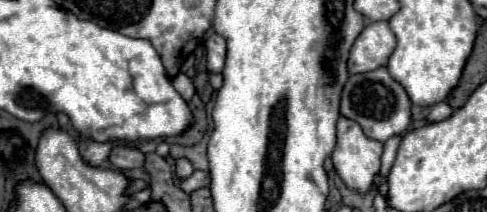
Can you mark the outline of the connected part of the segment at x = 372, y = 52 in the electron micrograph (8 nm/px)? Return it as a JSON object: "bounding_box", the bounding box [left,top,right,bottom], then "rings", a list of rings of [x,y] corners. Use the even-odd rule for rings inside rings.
{"bounding_box":[347,21,395,73],"rings":[[[387,21],[369,23],[351,47],[351,55],[347,61],[349,73],[365,73],[385,65],[389,55],[393,53],[393,47],[395,35],[391,33]]]}

